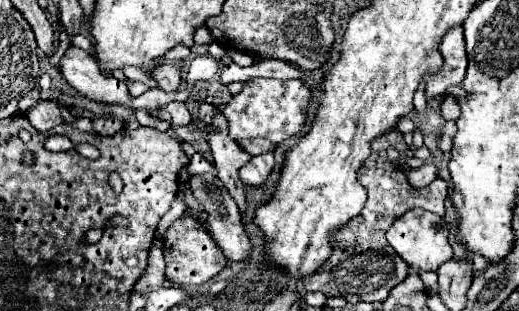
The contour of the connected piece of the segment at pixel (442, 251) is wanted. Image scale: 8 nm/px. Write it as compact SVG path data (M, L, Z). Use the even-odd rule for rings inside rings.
M422 208L408 210L404 216L400 216L386 232L388 244L394 248L394 252L414 270L438 270L440 264L452 258L452 246L448 242L448 224L442 216L432 214Z

